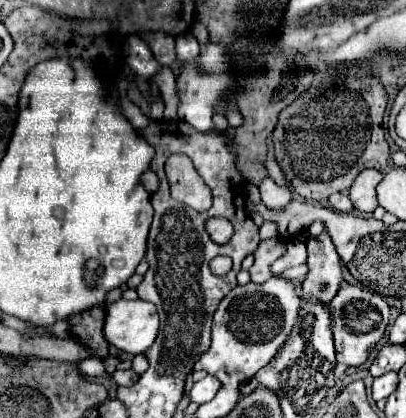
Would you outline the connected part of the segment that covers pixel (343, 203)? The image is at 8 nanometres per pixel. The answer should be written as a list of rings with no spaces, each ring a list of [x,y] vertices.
[[[337,192],[337,194],[331,194],[329,196],[329,204],[333,210],[337,212],[351,212],[353,210],[353,204],[349,200],[349,196],[345,192]]]

